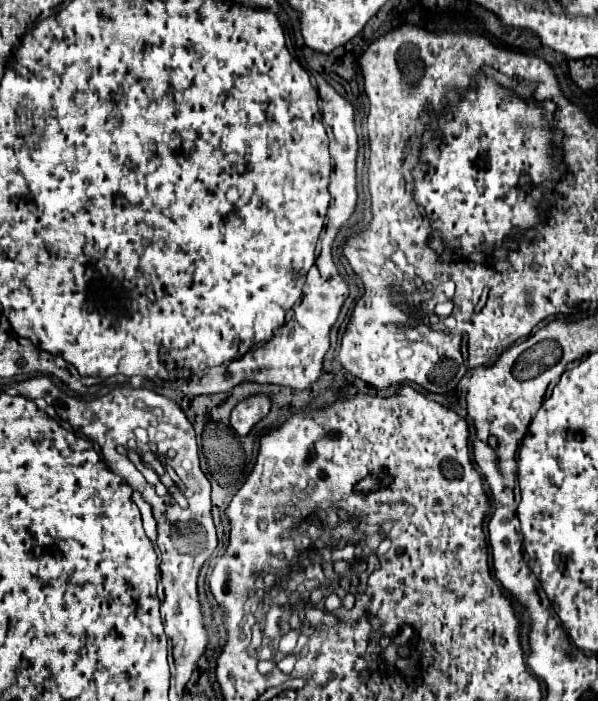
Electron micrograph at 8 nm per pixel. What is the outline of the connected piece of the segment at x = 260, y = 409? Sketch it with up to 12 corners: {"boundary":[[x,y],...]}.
{"boundary":[[266,396],[242,400],[230,416],[238,436],[246,436],[270,410]]}

